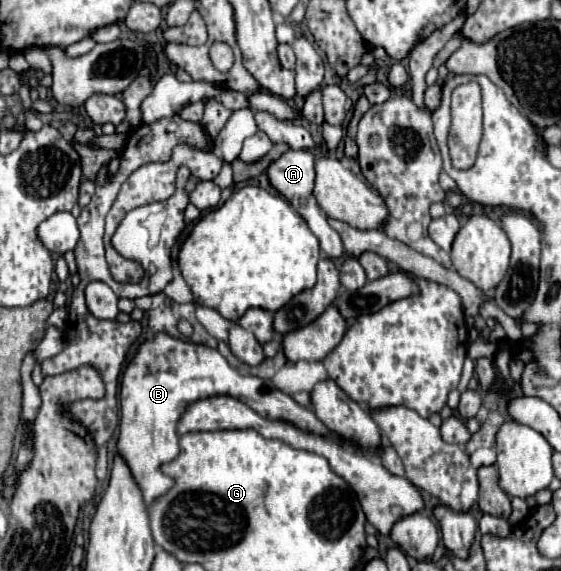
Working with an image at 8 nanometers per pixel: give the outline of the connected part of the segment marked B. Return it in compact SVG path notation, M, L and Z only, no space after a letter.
M160 332L152 340L144 340L138 346L138 352L126 366L120 384L118 452L130 466L134 480L140 484L146 504L150 504L174 486L174 480L160 472L160 464L172 462L178 456L176 426L186 406L196 400L220 394L238 398L264 418L286 420L302 430L316 434L330 434L310 408L300 406L292 400L292 396L272 388L272 384L264 378L240 376L218 350L188 340L172 338Z

